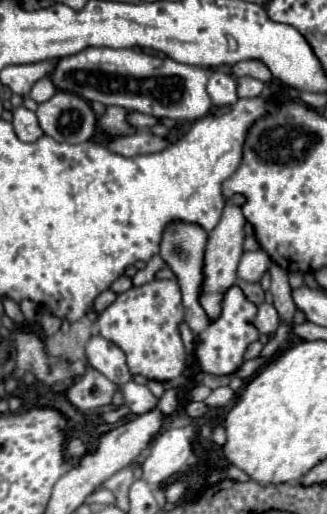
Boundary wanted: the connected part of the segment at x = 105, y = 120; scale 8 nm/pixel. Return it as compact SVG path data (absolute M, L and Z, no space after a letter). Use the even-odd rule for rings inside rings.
M106 106L106 112L100 116L98 124L102 128L102 132L108 138L118 138L118 136L126 136L126 134L134 134L136 128L128 124L128 112L130 110L122 110L122 106Z

